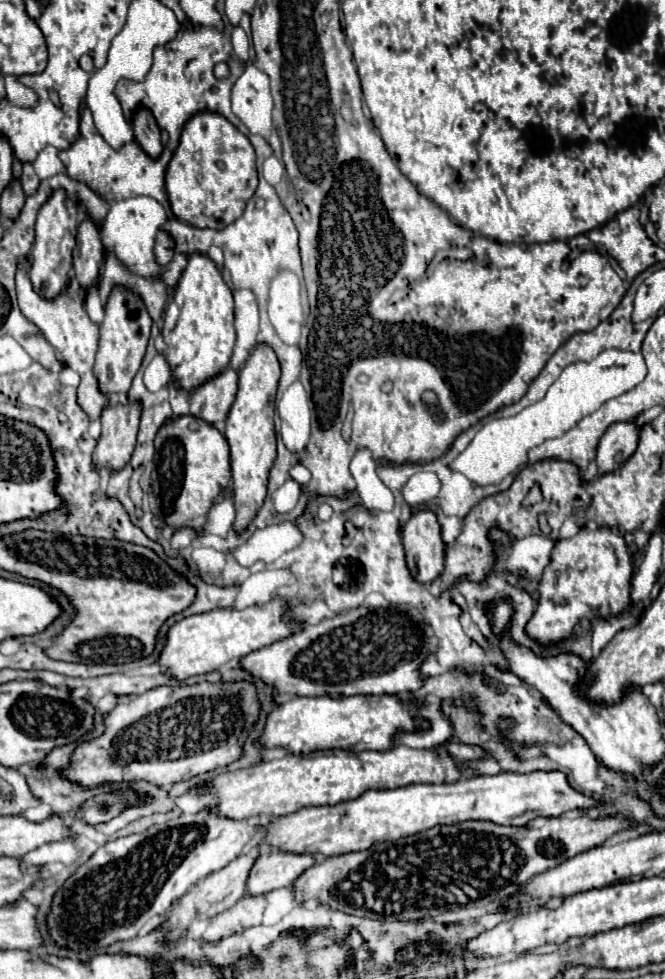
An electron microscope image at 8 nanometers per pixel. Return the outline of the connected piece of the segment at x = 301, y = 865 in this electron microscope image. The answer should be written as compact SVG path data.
M268 852L256 858L248 882L246 892L250 896L260 896L278 888L286 888L304 872L304 868L310 868L314 864L312 856L304 854L284 854L284 852Z

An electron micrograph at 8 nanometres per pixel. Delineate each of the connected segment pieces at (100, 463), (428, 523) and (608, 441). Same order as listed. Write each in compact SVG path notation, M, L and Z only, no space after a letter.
M140 404L106 406L102 412L102 436L94 448L92 462L96 470L122 470L134 452L140 422Z
M420 510L410 516L402 530L408 570L422 584L434 582L444 568L444 542L436 514Z
M634 422L612 424L598 442L594 458L598 474L608 474L618 466L622 466L628 460L628 456L632 456L632 452L636 450L636 444L638 444L638 428L634 426Z

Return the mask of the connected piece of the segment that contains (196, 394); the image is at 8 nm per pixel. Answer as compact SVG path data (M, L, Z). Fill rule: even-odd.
M226 368L216 378L204 382L192 392L190 414L212 426L220 426L234 404L236 392L238 374L232 368Z

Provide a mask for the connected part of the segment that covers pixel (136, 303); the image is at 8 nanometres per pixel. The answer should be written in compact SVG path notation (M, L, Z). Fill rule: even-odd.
M116 288L104 308L104 322L100 326L100 348L94 364L94 378L98 380L98 388L102 394L126 394L130 390L130 384L146 352L150 326L152 318L148 316L144 304L140 304L140 298L124 292L124 288Z

